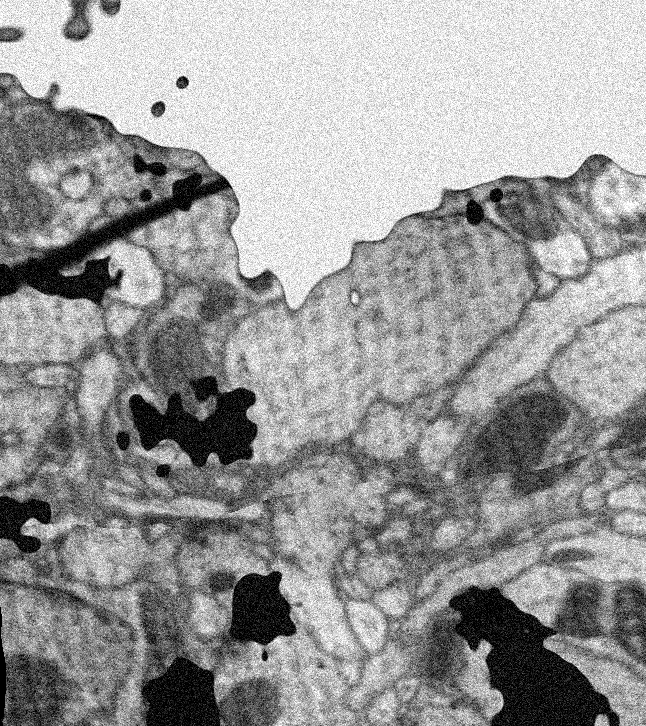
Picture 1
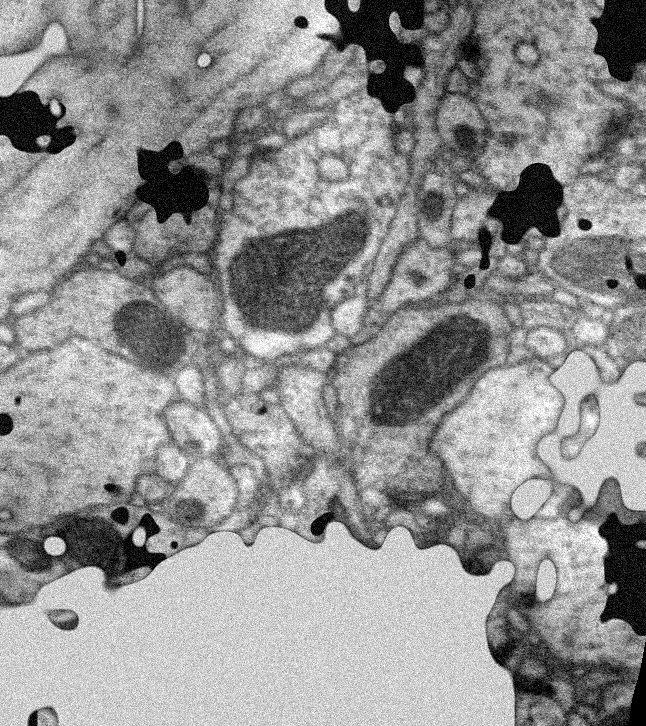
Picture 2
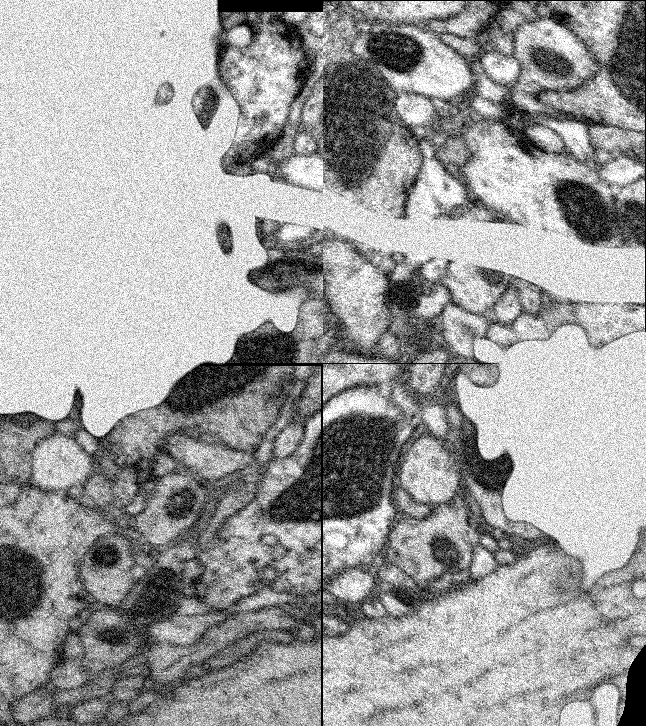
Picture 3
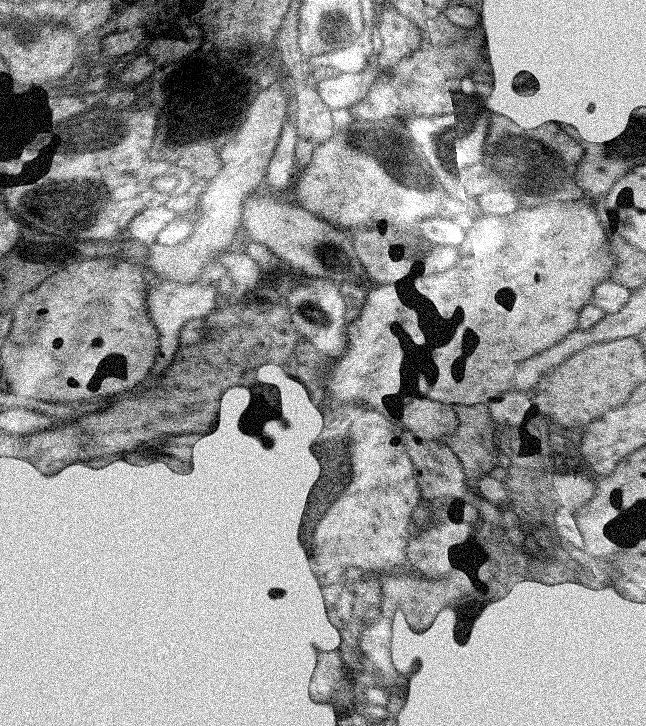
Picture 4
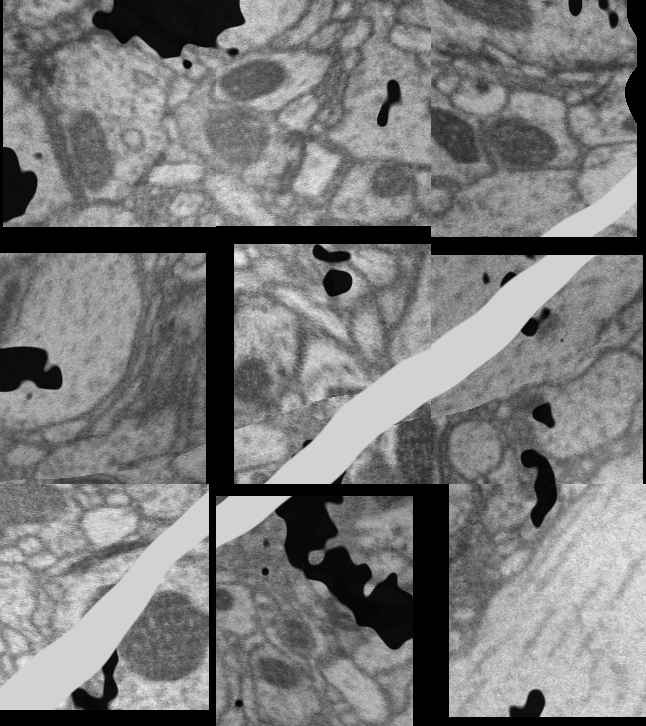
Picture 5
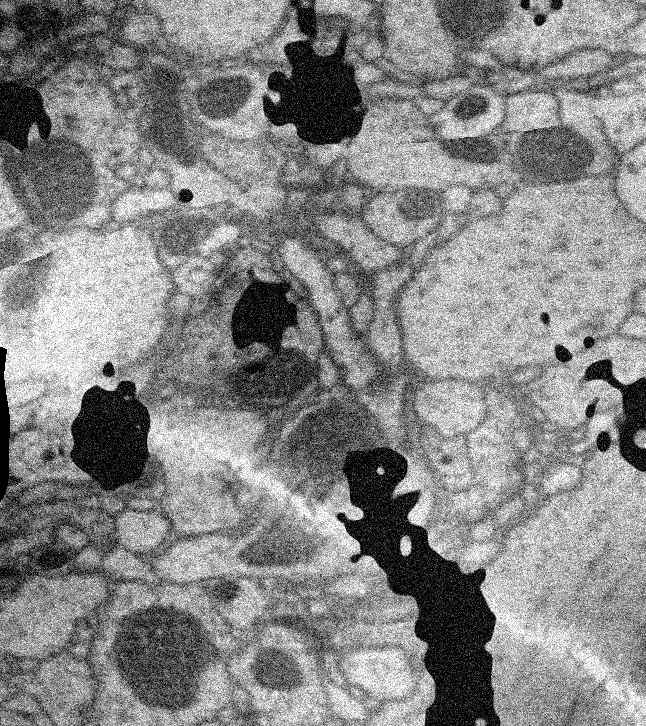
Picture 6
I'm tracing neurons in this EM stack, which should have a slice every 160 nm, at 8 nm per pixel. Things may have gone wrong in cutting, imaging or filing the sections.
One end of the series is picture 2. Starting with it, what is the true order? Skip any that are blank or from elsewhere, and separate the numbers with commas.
2, 3, 5, 6, 4, 1

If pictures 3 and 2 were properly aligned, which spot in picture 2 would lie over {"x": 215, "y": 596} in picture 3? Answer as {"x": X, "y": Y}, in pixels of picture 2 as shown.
{"x": 362, "y": 123}

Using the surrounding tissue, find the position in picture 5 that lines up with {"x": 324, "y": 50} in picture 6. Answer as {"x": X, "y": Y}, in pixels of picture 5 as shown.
{"x": 332, "y": 26}

